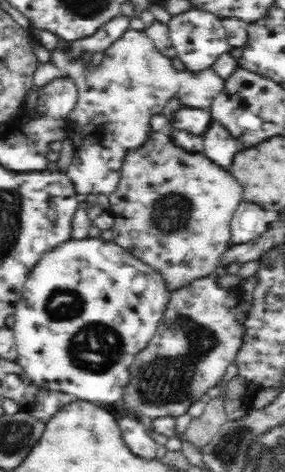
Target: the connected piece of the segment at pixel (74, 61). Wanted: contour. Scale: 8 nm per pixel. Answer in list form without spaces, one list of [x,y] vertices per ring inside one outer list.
[[[129,28],[119,39],[116,39],[104,51],[104,58],[100,65],[85,63],[82,56],[74,56],[66,48],[56,47],[50,51],[51,59],[40,62],[34,73],[34,85],[29,90],[24,101],[24,107],[32,119],[37,119],[40,112],[37,111],[40,103],[41,87],[45,87],[58,77],[69,76],[78,87],[78,100],[75,107],[68,113],[67,133],[72,135],[74,129],[82,135],[82,140],[75,149],[71,165],[67,167],[66,174],[73,182],[76,192],[81,195],[105,195],[109,196],[117,191],[121,181],[122,165],[125,157],[131,151],[143,147],[145,143],[152,139],[151,117],[162,113],[168,103],[177,99],[182,107],[193,109],[208,109],[215,97],[217,97],[224,86],[224,79],[215,73],[211,68],[199,71],[177,71],[171,64],[171,59],[163,55],[157,46],[149,39],[144,30],[134,30]]]

